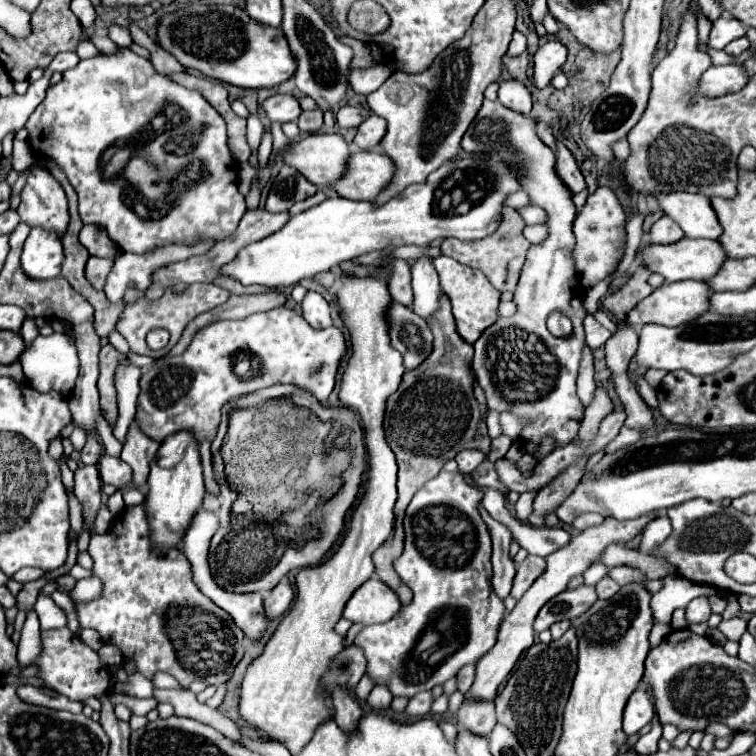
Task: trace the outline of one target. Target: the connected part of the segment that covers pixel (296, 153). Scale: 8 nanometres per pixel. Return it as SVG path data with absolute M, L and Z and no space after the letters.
M313 133L301 141L293 141L285 153L283 153L283 163L297 169L307 181L311 181L317 187L329 187L335 179L343 175L345 161L349 157L349 145L339 133Z

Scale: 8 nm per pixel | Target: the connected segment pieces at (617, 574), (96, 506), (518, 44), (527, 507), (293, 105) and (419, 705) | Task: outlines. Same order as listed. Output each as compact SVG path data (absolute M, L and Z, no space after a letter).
M631 565L611 567L607 575L609 575L613 581L617 581L619 585L627 585L627 583L643 583L643 581L645 581L645 573L639 571L637 567L631 567Z
M79 465L75 471L75 495L83 503L83 513L85 513L83 517L87 517L91 521L91 529L94 527L102 504L100 490L102 490L102 483L97 467Z
M515 31L515 33L513 33L513 41L511 41L511 45L509 45L507 55L519 55L519 53L523 53L523 51L525 51L525 47L527 47L527 39L525 39L525 35L521 35L519 31Z
M527 491L527 493L523 493L523 495L519 497L519 501L515 503L515 511L517 511L517 515L519 515L519 521L527 521L527 517L529 517L529 513L531 513L531 509L533 509L533 499L535 499L535 495L537 495L537 491Z
M277 93L277 95L269 97L267 101L263 101L261 107L265 109L269 121L279 121L279 123L295 121L303 111L299 105L299 99L291 93L285 93L285 95Z
M419 693L405 707L405 715L407 717L425 717L429 713L429 709L431 709L431 703L433 703L431 693Z

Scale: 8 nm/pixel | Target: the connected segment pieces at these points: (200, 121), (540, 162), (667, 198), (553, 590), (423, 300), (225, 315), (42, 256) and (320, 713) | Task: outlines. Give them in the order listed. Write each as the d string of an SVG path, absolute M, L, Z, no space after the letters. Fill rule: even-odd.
M119 49L111 55L99 53L81 61L81 67L65 71L63 79L49 87L47 97L31 113L25 129L29 131L27 143L31 151L41 151L45 159L55 161L77 191L79 215L83 223L101 225L123 251L145 253L155 245L191 243L195 237L201 237L201 241L209 237L219 241L235 233L245 213L245 197L237 191L237 163L227 147L223 117L199 93L159 75L151 61L135 55L131 49ZM165 103L179 105L185 121L179 127L171 127L163 135L157 135L153 141L145 143L119 175L105 179L101 167L103 153L117 141L141 137L145 125L151 123Z
M483 101L483 107L479 109L475 121L471 123L471 129L467 129L467 133L463 135L461 147L473 155L473 153L489 153L489 155L497 155L499 159L503 159L505 163L509 163L511 167L517 167L517 175L521 181L523 191L529 195L531 205L537 205L541 209L545 209L547 213L547 237L537 243L531 245L527 251L527 259L525 265L521 269L521 277L515 289L515 303L517 303L517 313L509 319L499 317L499 321L495 321L495 325L491 325L489 329L483 331L483 335L473 343L475 347L475 357L471 363L471 369L475 373L477 383L481 385L485 399L487 399L487 409L489 411L511 411L519 417L525 419L525 427L521 431L521 441L523 447L529 455L535 457L537 449L541 447L543 437L553 437L555 439L555 449L569 445L569 441L577 435L581 419L583 419L583 403L577 397L577 389L575 389L575 377L577 377L577 367L579 367L579 359L581 359L581 347L585 341L585 333L583 333L583 319L587 315L585 307L583 307L583 293L581 293L581 285L579 279L575 277L575 267L571 265L571 249L575 245L575 237L573 237L573 221L575 221L575 203L573 203L573 193L569 191L569 187L563 183L563 179L557 175L555 169L555 153L537 137L535 133L535 121L523 113L515 113L507 107L503 107L499 101ZM559 311L563 315L567 315L573 321L573 337L553 337L547 331L547 317L549 313Z
M659 193L655 197L659 201L659 209L669 215L685 233L685 237L701 237L701 239L717 239L723 229L711 209L709 197L701 193Z
M657 513L639 517L639 519L631 519L631 521L613 521L613 519L605 519L601 525L597 527L589 527L585 531L581 531L577 537L571 539L571 545L567 545L567 549L559 549L555 551L551 557L547 557L547 569L545 573L527 589L527 593L519 599L519 603L515 605L515 609L503 619L503 625L499 627L499 635L497 635L497 643L495 647L483 655L483 659L479 659L477 663L477 673L475 673L475 683L473 687L467 691L465 701L493 701L497 695L497 687L503 683L503 679L511 673L511 669L515 667L515 663L519 661L521 653L527 651L533 645L535 639L535 631L533 631L533 621L539 613L539 609L555 595L559 595L561 591L565 591L567 583L571 577L575 575L583 575L585 569L589 569L601 555L601 551L609 545L609 543L627 543L631 541L639 531L643 531L643 525L647 521L651 521L651 517L655 517Z
M421 257L413 265L413 293L415 293L415 303L413 311L427 319L431 313L437 311L439 307L439 277L433 267L433 257Z
M265 291L265 293L257 293L257 295L231 295L231 299L227 303L223 303L221 307L215 307L207 313L201 313L199 317L195 317L187 329L183 331L183 337L179 339L179 343L171 349L171 355L179 355L187 349L193 333L213 321L219 319L243 319L247 315L259 313L259 311L269 311L275 307L283 307L287 301L287 295L283 291Z
M31 229L21 255L21 269L29 279L47 281L59 275L63 261L63 245L53 231Z
M369 271L367 277L343 275L339 277L339 289L335 291L341 319L349 329L351 355L341 379L339 401L345 409L359 415L365 431L367 447L367 481L365 491L355 505L347 529L341 535L339 547L333 555L297 573L297 597L289 615L279 623L277 631L267 641L263 655L249 665L241 683L239 713L245 721L255 725L273 741L283 743L293 755L313 737L313 731L321 721L333 715L333 707L327 705L323 695L317 695L319 679L327 671L327 663L343 649L343 637L335 633L335 623L341 619L343 607L349 597L375 573L371 555L383 545L393 529L393 505L397 501L397 463L395 453L385 441L383 417L387 399L399 389L405 373L401 355L393 349L389 337L387 309L393 299L389 293L389 277L379 277Z

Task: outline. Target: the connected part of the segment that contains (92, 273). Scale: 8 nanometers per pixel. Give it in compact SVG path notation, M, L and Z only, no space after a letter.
M89 257L87 267L85 267L85 275L87 275L89 283L95 285L95 287L103 287L105 279L107 279L107 273L111 271L111 265L113 265L113 261L109 261L109 259Z

